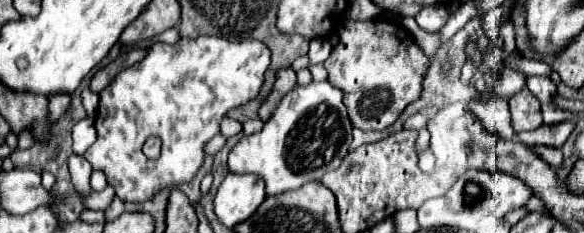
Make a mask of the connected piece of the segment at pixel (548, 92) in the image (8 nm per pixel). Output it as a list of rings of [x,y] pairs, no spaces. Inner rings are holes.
[[[529,76],[529,86],[527,86],[533,96],[543,102],[543,104],[553,104],[555,106],[555,98],[557,98],[557,84],[547,78],[547,76]]]

